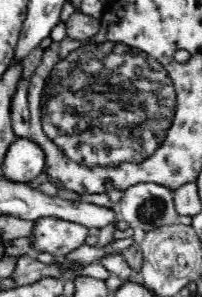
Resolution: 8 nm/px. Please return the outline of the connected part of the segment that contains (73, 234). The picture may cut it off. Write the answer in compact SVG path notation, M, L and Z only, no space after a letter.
M51 216L40 217L34 220L32 233L28 237L32 248L29 255L35 257L49 253L57 258L64 257L84 245L90 233L90 229L73 221Z

